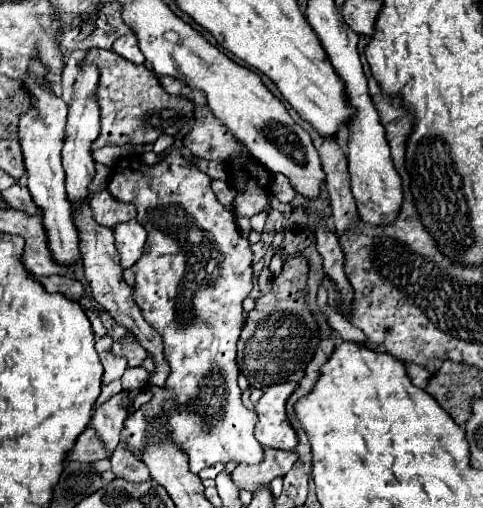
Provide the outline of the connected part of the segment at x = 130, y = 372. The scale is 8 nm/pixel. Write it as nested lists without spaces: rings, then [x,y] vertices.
[[[130,367],[122,375],[122,387],[128,391],[136,387],[146,387],[146,383],[148,383],[148,371],[144,371],[144,367]]]

